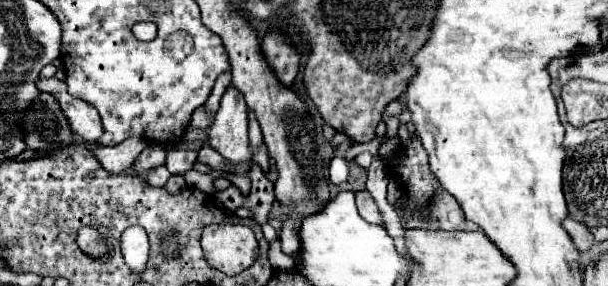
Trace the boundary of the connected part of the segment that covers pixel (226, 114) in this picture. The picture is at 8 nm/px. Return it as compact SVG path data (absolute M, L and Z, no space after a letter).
M230 85L220 101L216 119L208 131L208 145L216 149L228 163L240 165L252 159L248 145L248 107L240 91Z

